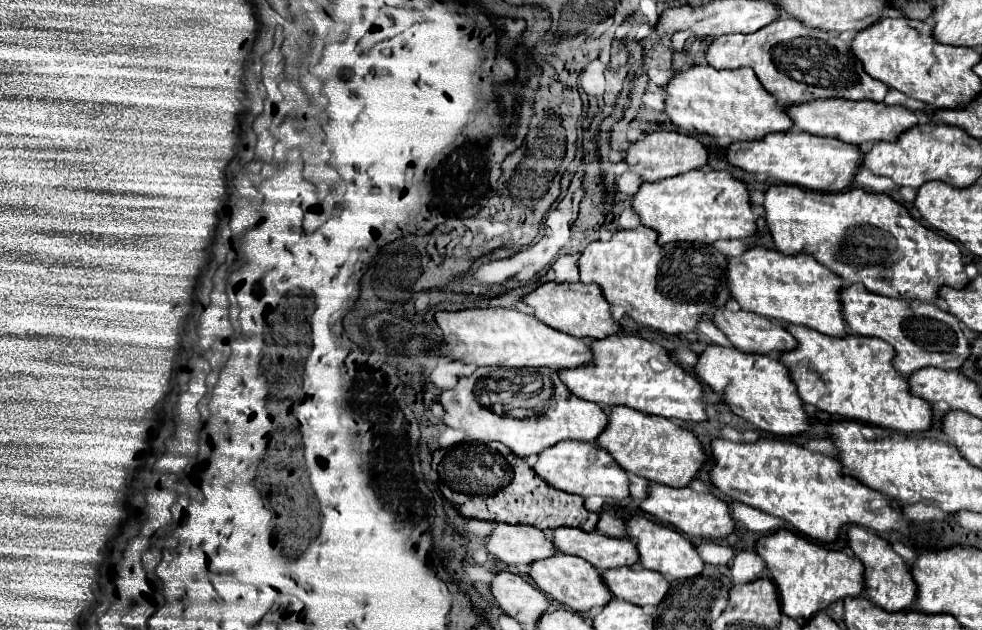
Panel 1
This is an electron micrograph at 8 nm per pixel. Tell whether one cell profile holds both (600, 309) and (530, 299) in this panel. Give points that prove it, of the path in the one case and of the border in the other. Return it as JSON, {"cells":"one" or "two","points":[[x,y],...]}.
{"cells":"one","points":[[596,310]]}

